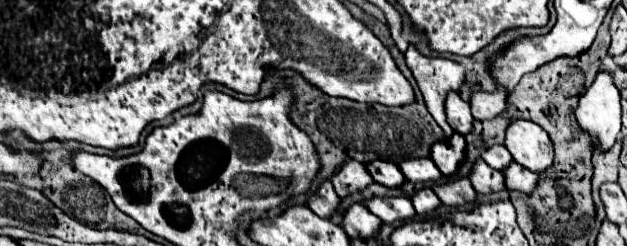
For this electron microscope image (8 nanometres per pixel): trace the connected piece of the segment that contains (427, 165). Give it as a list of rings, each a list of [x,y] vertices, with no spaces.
[[[431,159],[401,161],[399,169],[401,169],[401,173],[405,173],[405,179],[413,181],[413,183],[431,183],[441,177],[441,171],[437,171],[437,167]]]

